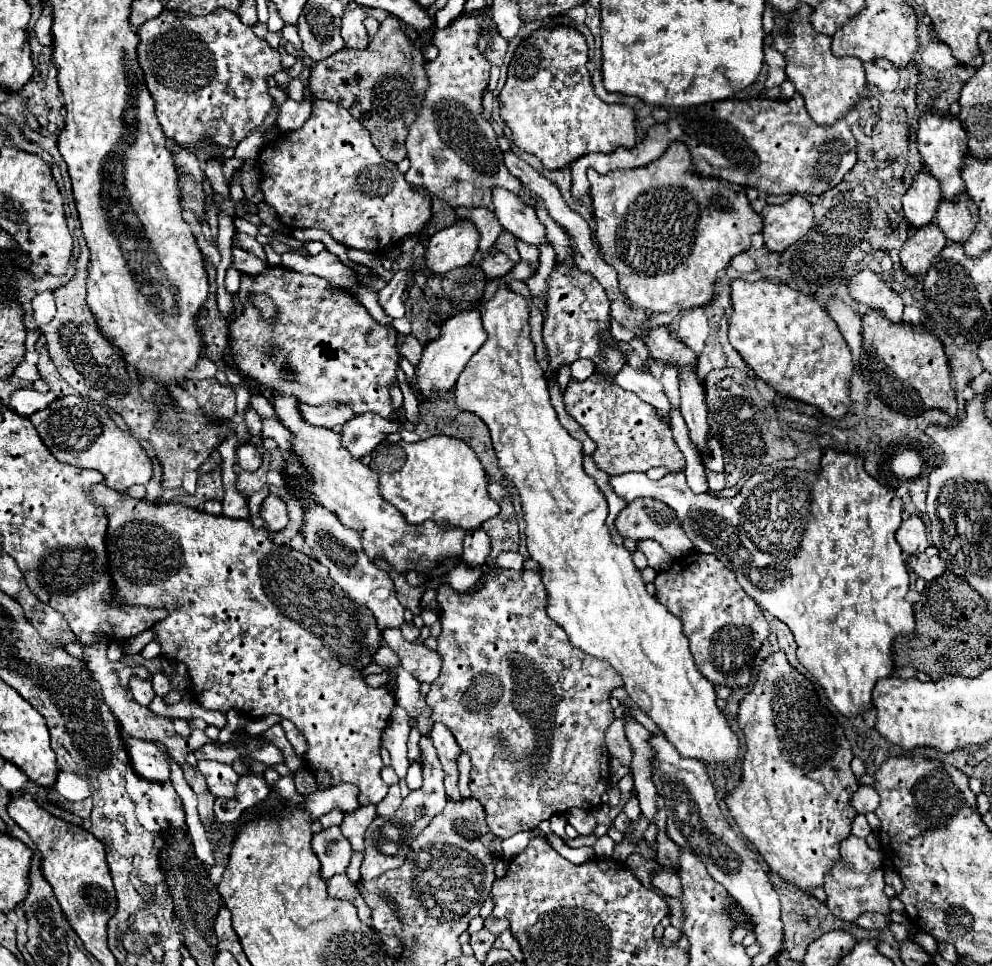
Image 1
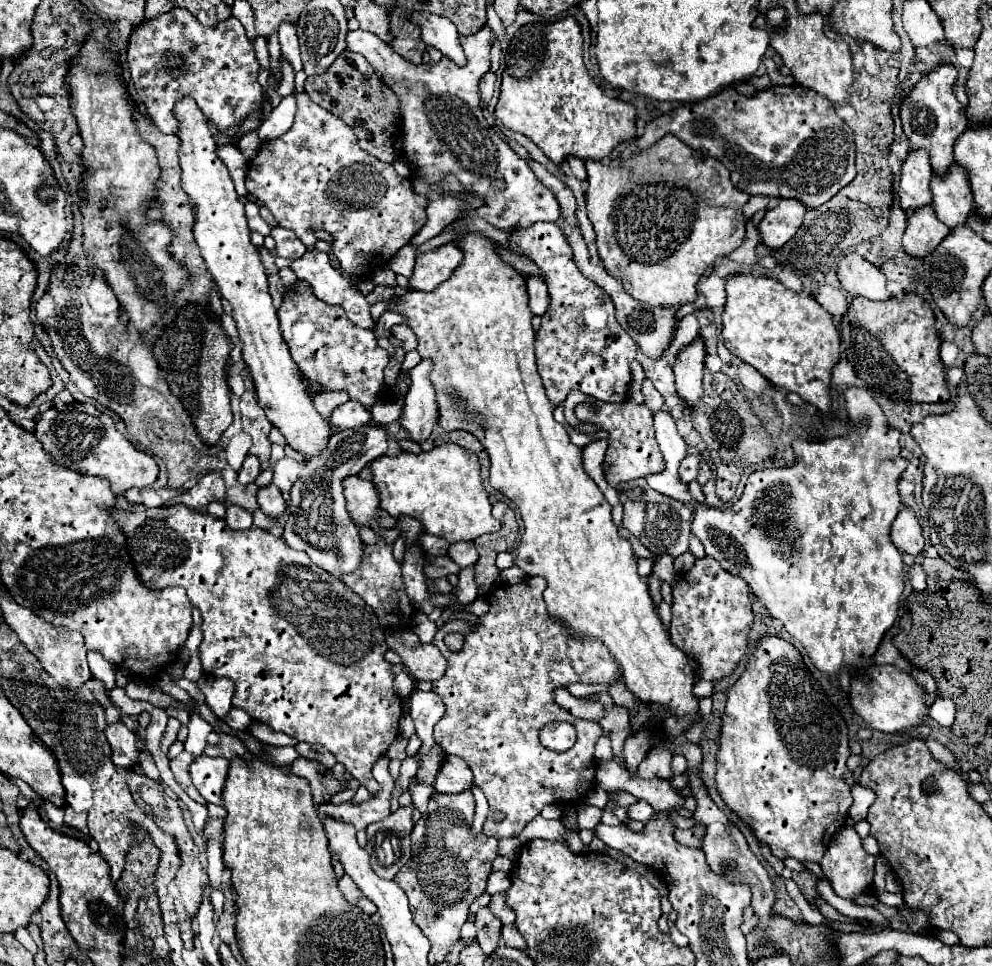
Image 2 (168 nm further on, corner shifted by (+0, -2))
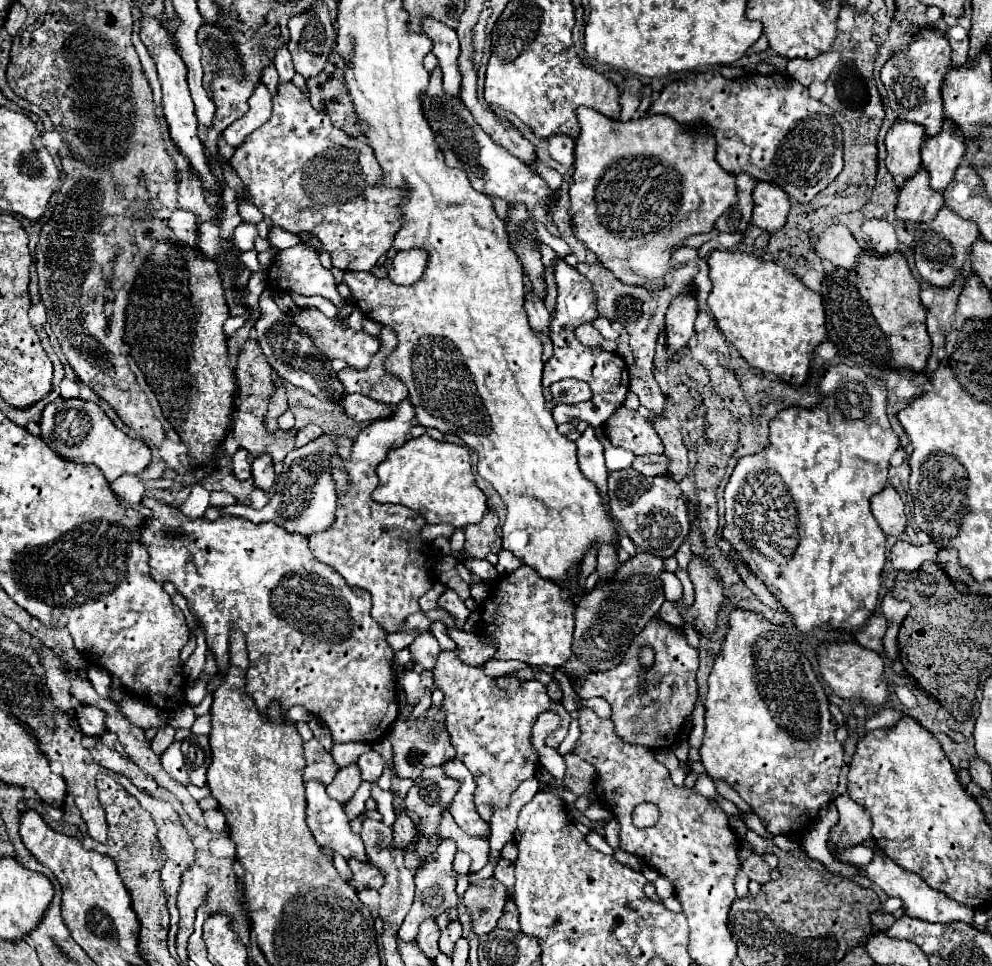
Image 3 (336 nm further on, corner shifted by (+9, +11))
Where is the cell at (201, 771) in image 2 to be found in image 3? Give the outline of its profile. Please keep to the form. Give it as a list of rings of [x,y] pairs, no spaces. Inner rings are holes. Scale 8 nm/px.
[[[190,736],[182,742],[172,742],[168,750],[160,756],[162,768],[178,784],[206,784],[206,770],[210,766],[210,744],[208,736]]]

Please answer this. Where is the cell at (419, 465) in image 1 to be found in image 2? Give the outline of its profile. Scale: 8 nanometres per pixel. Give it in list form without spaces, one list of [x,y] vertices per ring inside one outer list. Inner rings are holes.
[[[443,443],[439,447],[433,447],[431,451],[421,451],[421,453],[401,451],[395,457],[381,455],[371,461],[369,469],[373,473],[373,485],[377,487],[377,493],[381,499],[381,509],[385,509],[391,517],[409,515],[421,521],[429,535],[441,537],[447,543],[475,541],[479,535],[495,533],[501,527],[499,521],[491,515],[491,501],[479,477],[479,459],[475,457],[475,453],[455,443]]]

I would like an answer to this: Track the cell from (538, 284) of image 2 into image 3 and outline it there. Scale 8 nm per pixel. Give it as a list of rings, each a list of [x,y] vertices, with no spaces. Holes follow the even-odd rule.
[[[528,292],[528,296],[526,296],[526,312],[528,312],[528,318],[530,318],[532,330],[548,336],[546,326],[550,326],[550,314],[548,314],[544,302],[542,302],[538,296],[530,294],[530,292]]]

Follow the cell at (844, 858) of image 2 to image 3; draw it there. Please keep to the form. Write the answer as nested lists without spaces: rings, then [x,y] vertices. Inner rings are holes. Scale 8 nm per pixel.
[[[854,846],[854,848],[846,848],[846,850],[840,850],[838,852],[840,860],[848,862],[848,864],[856,864],[856,866],[862,866],[862,864],[868,864],[874,856],[874,850],[868,848],[868,846]]]

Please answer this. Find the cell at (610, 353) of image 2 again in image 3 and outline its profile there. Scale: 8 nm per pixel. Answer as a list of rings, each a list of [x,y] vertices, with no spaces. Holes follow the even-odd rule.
[[[564,260],[556,262],[554,272],[556,272],[556,284],[558,284],[558,304],[556,304],[556,314],[554,314],[552,324],[550,324],[550,340],[554,344],[554,356],[544,364],[544,376],[542,376],[544,398],[548,402],[552,400],[550,384],[556,380],[576,378],[576,380],[588,382],[592,388],[590,402],[594,406],[592,406],[592,410],[586,410],[586,422],[596,428],[596,426],[602,426],[624,404],[624,398],[628,394],[628,384],[630,384],[626,362],[614,352],[586,348],[574,338],[574,330],[580,324],[592,322],[598,316],[596,296],[594,296],[594,290],[590,286],[588,278],[578,274]]]

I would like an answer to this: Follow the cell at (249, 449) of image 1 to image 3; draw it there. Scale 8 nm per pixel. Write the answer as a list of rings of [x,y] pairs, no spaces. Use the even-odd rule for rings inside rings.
[[[242,448],[232,456],[232,472],[238,480],[248,480],[252,476],[252,468],[250,468],[248,458],[250,458],[250,454]]]

